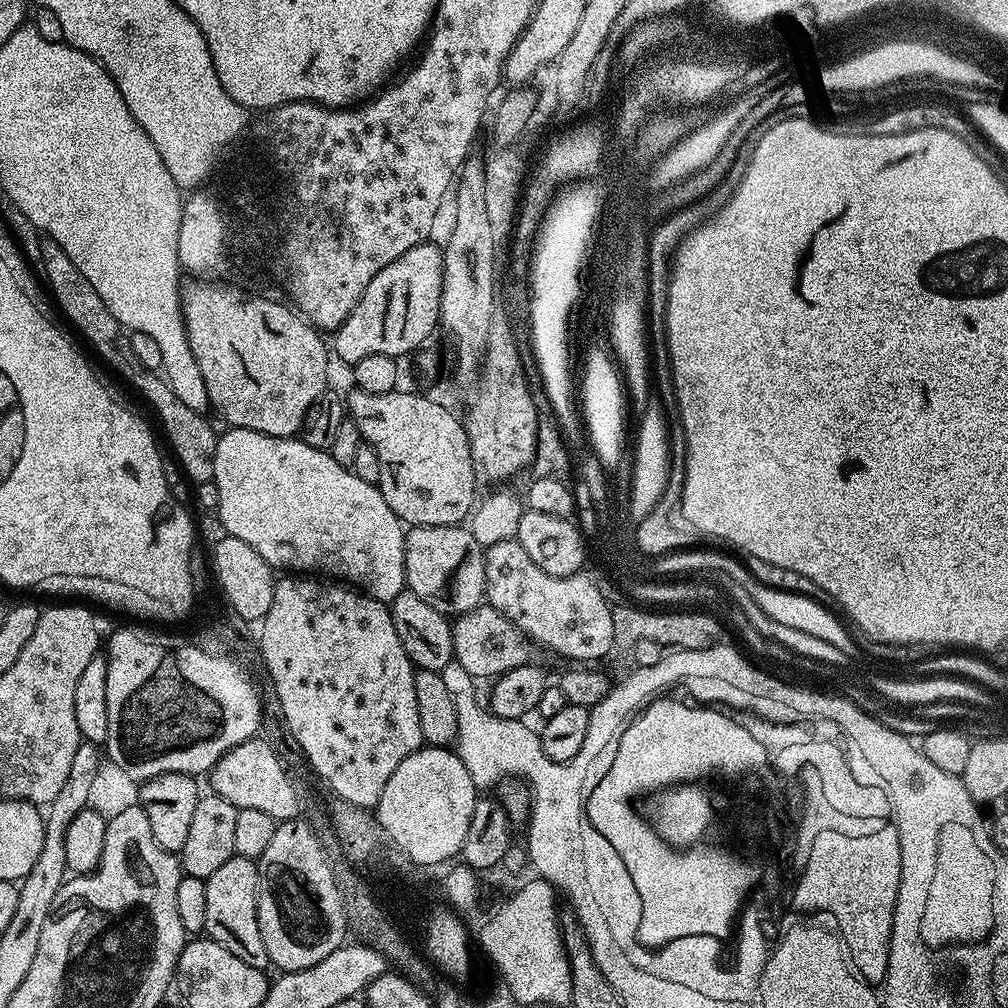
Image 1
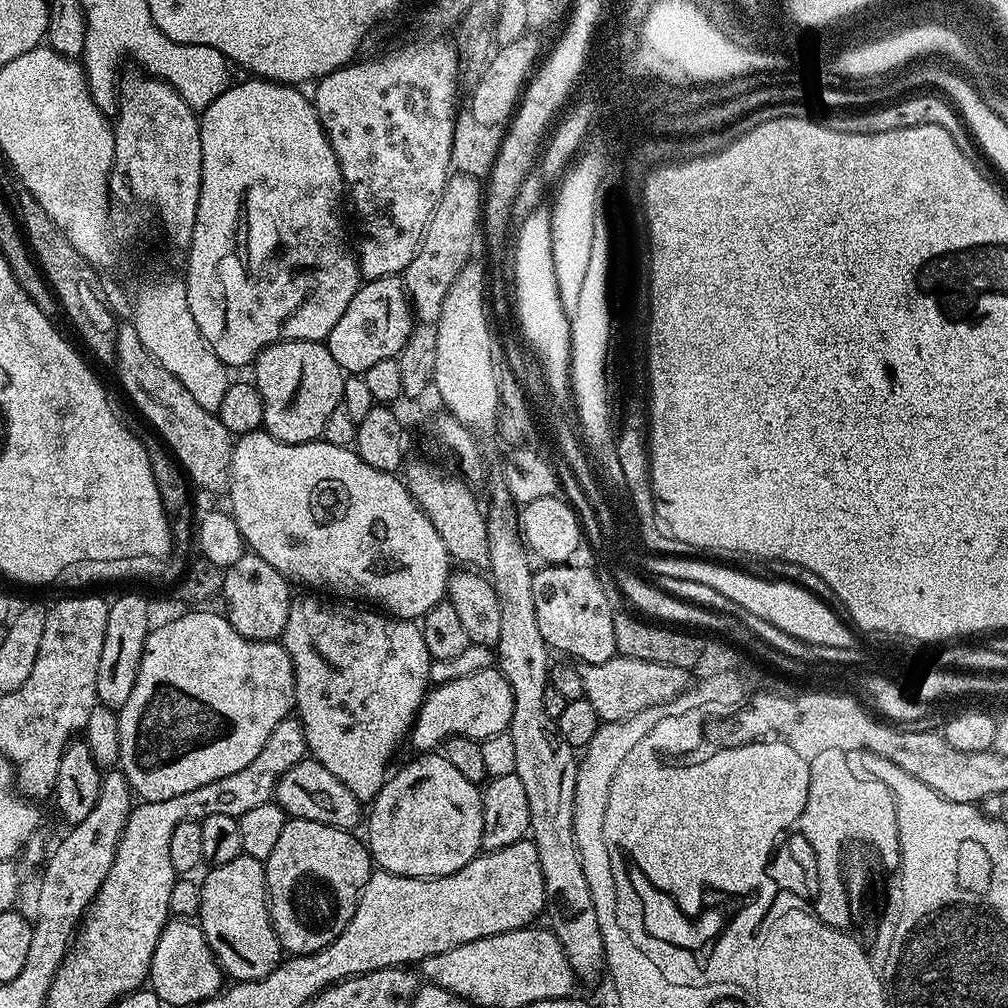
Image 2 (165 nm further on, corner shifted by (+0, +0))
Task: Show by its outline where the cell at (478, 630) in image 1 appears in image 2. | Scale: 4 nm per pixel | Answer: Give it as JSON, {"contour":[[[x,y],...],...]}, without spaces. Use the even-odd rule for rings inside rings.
{"contour":[[[617,654],[606,662],[580,664],[579,669],[582,674],[584,699],[590,702],[590,706],[594,706],[594,710],[604,722],[629,720],[632,715],[646,710],[647,707],[668,703],[689,691],[690,674],[685,668],[646,662],[642,658]]]}

